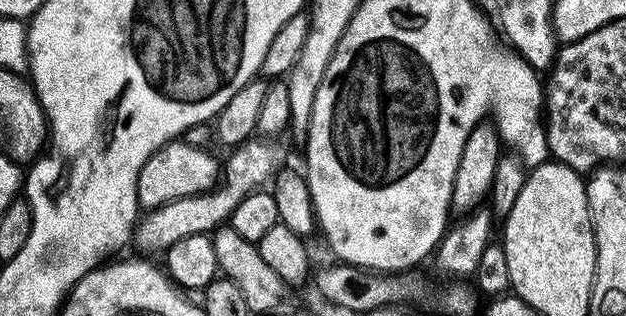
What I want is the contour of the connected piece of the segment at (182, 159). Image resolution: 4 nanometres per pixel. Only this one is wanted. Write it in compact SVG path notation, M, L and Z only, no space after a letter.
M180 140L170 142L161 152L154 154L139 177L140 207L150 212L189 196L214 191L221 182L221 162L219 164L210 152L210 149L193 147L186 140Z

